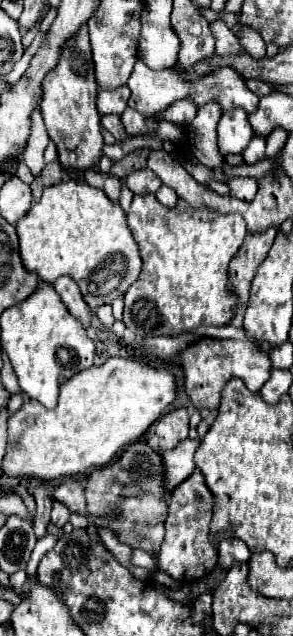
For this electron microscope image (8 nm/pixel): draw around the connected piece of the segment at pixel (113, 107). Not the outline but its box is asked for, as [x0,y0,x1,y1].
[97,85,131,115]

